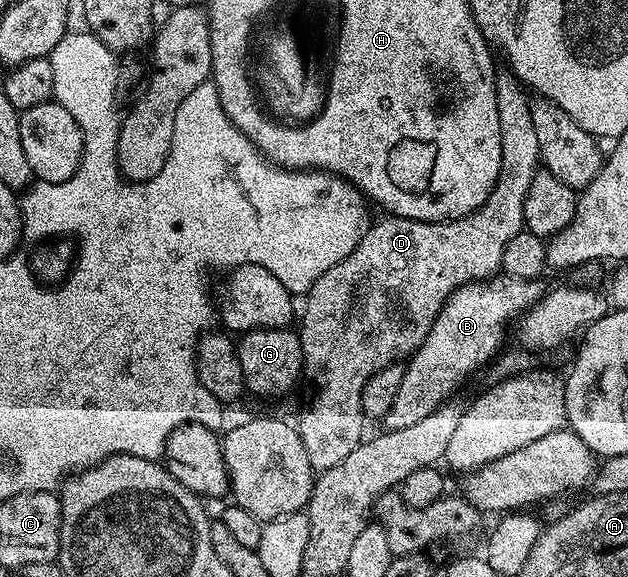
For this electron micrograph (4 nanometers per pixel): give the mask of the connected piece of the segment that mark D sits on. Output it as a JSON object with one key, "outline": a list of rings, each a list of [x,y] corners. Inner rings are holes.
{"outline":[[[506,69],[499,70],[495,74],[494,84],[496,85],[496,113],[500,121],[500,173],[488,201],[484,201],[481,209],[472,212],[471,215],[465,215],[462,219],[448,219],[445,223],[425,223],[415,219],[400,219],[397,217],[386,217],[383,223],[375,222],[367,231],[366,236],[360,241],[360,245],[356,245],[353,253],[348,257],[344,257],[344,261],[332,265],[332,269],[328,269],[328,273],[321,275],[312,285],[312,289],[307,291],[304,296],[306,308],[303,311],[301,308],[300,323],[302,319],[302,327],[299,326],[297,332],[298,340],[302,343],[302,361],[308,368],[308,379],[310,375],[311,381],[314,382],[314,392],[310,395],[310,404],[299,413],[298,419],[296,418],[296,426],[300,441],[304,441],[304,449],[308,452],[308,461],[315,473],[332,469],[332,465],[340,465],[340,461],[344,461],[344,457],[348,457],[348,453],[352,453],[352,449],[356,449],[358,444],[362,442],[364,438],[364,432],[362,432],[362,423],[364,424],[362,394],[367,381],[380,369],[391,367],[393,363],[405,360],[417,351],[418,346],[428,337],[435,317],[438,316],[440,309],[445,305],[446,299],[453,291],[469,283],[489,281],[495,278],[499,274],[502,265],[504,245],[508,245],[508,241],[512,241],[512,237],[516,237],[516,233],[524,230],[522,226],[524,221],[524,199],[528,197],[528,185],[532,185],[532,177],[540,169],[538,157],[540,145],[536,142],[536,129],[532,125],[532,113],[530,112],[531,96],[528,94],[527,88],[519,83],[518,78],[511,75],[509,70]]]}

